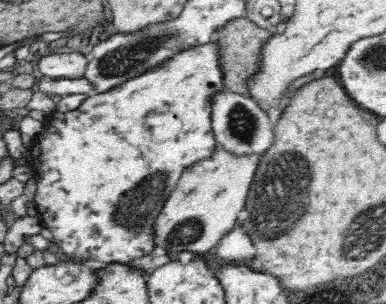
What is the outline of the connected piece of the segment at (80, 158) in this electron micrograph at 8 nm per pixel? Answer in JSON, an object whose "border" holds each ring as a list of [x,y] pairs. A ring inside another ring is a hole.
{"border":[[[216,39],[192,45],[190,48],[170,55],[166,61],[158,63],[158,66],[147,70],[142,75],[117,85],[112,91],[100,95],[88,95],[87,99],[75,111],[59,113],[55,110],[48,113],[49,116],[44,121],[46,130],[32,139],[34,144],[39,144],[39,147],[41,147],[41,156],[32,157],[28,151],[27,158],[28,163],[30,163],[29,166],[40,175],[40,185],[38,185],[34,199],[38,216],[42,220],[42,224],[53,233],[57,247],[62,249],[68,257],[107,265],[120,262],[126,264],[137,257],[150,254],[154,248],[150,243],[150,227],[155,214],[162,209],[162,205],[164,205],[170,192],[178,186],[180,175],[185,172],[184,169],[188,169],[190,165],[193,166],[198,161],[209,160],[218,147],[212,125],[212,102],[216,94],[228,90],[225,84],[224,52],[225,45],[222,44],[222,41],[216,41]],[[35,158],[39,158],[42,163],[33,164],[32,160]]]}

